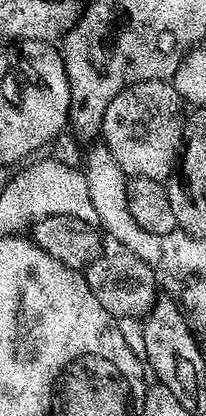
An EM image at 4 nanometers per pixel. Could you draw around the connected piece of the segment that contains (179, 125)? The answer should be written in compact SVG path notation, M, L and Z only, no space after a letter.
M143 81L137 85L128 85L121 93L114 95L110 107L106 107L102 141L114 155L118 167L122 167L129 178L145 177L167 182L173 176L172 168L175 165L177 168L182 153L185 124L186 105L176 94L176 88L168 81Z

